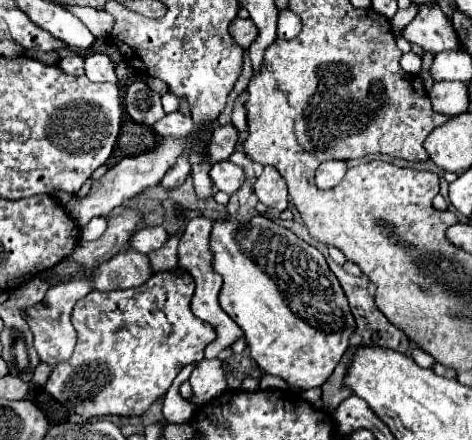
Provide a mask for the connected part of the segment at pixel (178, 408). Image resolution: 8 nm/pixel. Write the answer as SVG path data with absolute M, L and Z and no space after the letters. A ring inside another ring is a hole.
M190 366L190 368L186 368L176 380L174 380L174 384L170 386L170 392L166 394L166 398L164 398L164 416L166 416L166 420L168 422L176 422L176 424L182 424L182 422L188 422L188 420L192 420L194 416L196 416L196 412L200 410L200 406L198 404L192 404L192 402L188 402L188 400L184 400L182 396L180 396L180 384L184 382L184 380L188 380L188 374L190 374L190 370L192 370L194 366Z

